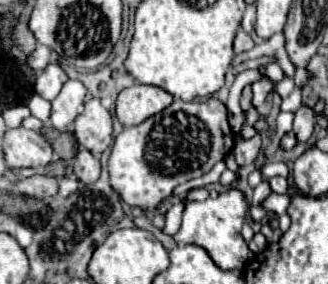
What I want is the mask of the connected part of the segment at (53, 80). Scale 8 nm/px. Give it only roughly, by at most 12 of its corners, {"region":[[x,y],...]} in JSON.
{"region":[[49,64],[35,82],[35,92],[53,100],[67,74]]}

